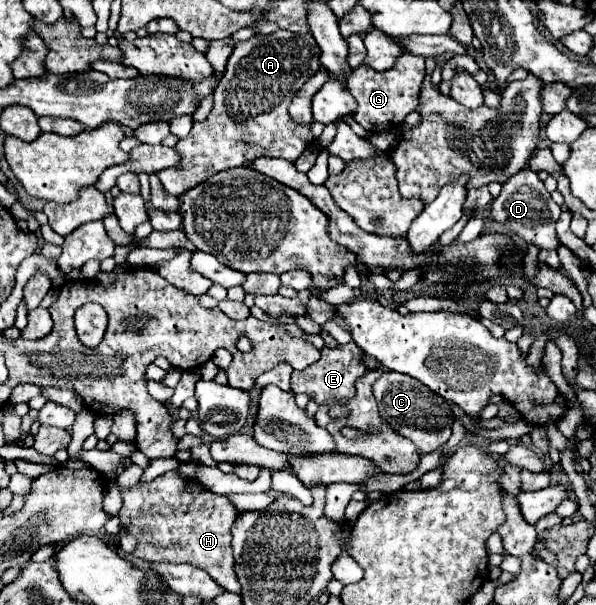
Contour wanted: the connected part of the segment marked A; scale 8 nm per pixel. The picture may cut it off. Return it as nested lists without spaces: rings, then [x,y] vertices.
[[[276,31],[272,35],[256,35],[254,39],[240,41],[232,55],[228,57],[226,71],[214,91],[214,107],[208,115],[208,119],[194,123],[190,135],[186,139],[180,139],[176,145],[176,151],[182,157],[182,163],[170,169],[164,169],[158,173],[158,179],[162,181],[164,189],[170,195],[184,195],[188,189],[204,183],[208,177],[230,169],[240,167],[250,161],[254,161],[260,155],[266,157],[282,157],[286,161],[298,159],[298,155],[312,145],[310,129],[304,125],[296,125],[288,115],[288,105],[298,93],[298,89],[316,73],[320,71],[320,49],[312,37],[312,33],[292,33],[292,31]]]

